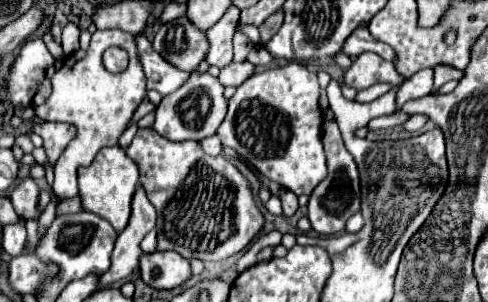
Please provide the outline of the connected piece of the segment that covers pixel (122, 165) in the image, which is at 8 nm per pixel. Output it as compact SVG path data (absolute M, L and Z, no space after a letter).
M117 145L105 147L97 153L97 157L93 159L93 163L89 167L79 167L77 181L79 181L79 197L81 197L83 211L101 215L105 221L109 221L113 225L113 229L117 233L121 233L129 221L131 197L133 197L135 189L139 187L137 165Z

